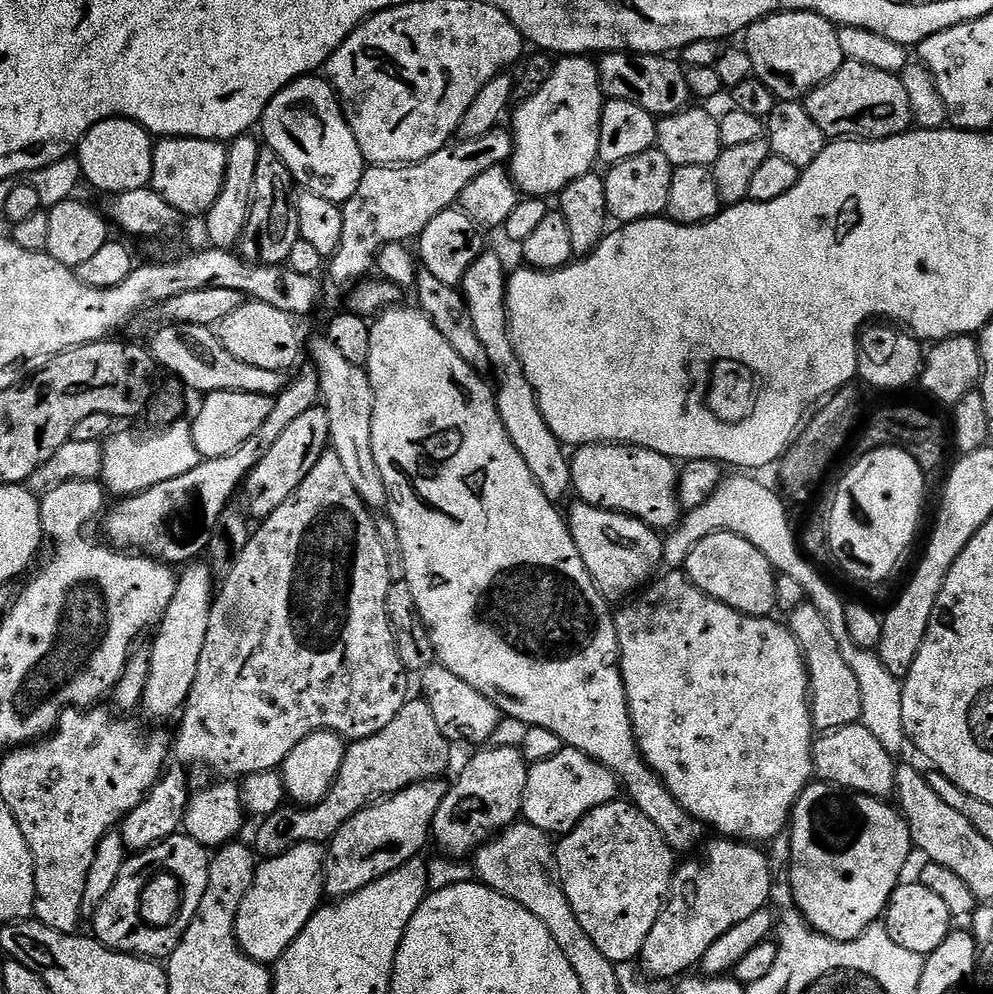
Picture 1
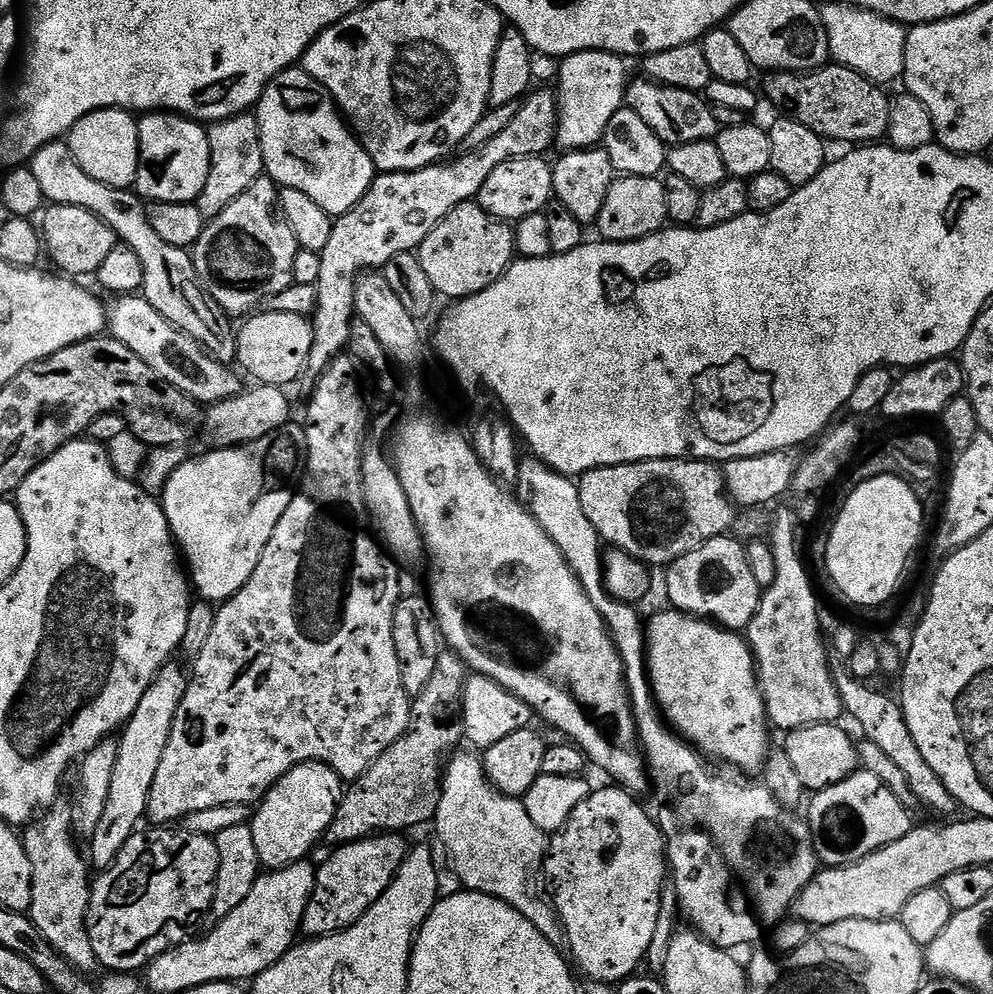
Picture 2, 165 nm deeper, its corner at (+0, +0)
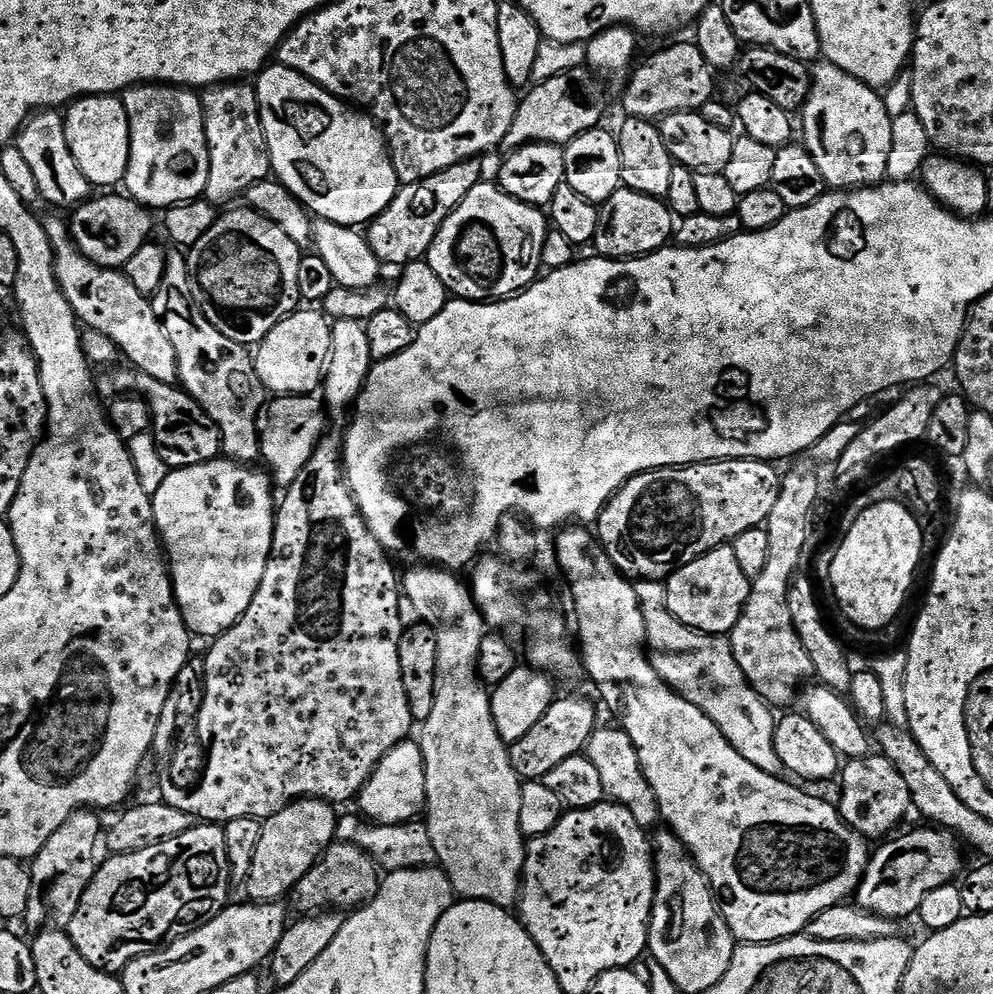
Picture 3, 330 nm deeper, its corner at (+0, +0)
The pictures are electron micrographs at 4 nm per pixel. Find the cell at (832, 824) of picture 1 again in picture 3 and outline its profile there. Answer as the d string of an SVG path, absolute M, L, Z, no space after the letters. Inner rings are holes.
M869 754L860 760L848 760L843 765L839 780L840 816L858 835L865 838L887 837L887 832L898 827L903 822L904 815L912 808L906 781L902 779L902 774L898 774L894 762L890 762L883 754Z

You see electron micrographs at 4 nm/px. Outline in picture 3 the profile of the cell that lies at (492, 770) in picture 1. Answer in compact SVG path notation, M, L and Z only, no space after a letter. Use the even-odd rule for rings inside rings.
M568 696L565 700L557 698L552 701L546 714L538 718L538 723L509 747L510 762L521 781L543 781L544 776L550 774L550 770L554 770L554 766L566 762L566 758L581 755L585 751L588 739L597 728L596 708L590 701L583 700L580 696Z

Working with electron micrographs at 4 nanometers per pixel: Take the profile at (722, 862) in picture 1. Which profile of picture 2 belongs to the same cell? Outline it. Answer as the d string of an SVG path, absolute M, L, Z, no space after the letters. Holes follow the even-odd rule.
M528 458L520 465L520 480L519 487L524 487L528 491L528 500L526 499L526 507L532 516L542 526L542 530L546 530L546 534L550 534L550 538L554 542L554 546L558 546L558 550L562 550L562 554L566 558L566 562L571 566L572 573L576 575L578 580L582 582L582 586L586 590L586 594L590 598L590 602L594 602L594 606L598 610L598 614L602 614L604 625L608 627L608 634L612 637L612 645L616 648L616 653L620 655L620 661L624 663L624 683L628 685L628 700L632 704L632 713L636 719L636 735L639 739L641 749L644 754L644 762L648 766L648 775L650 777L650 792L651 795L656 795L656 812L654 808L654 819L660 826L660 832L664 836L666 845L666 864L670 869L670 884L676 887L676 900L680 903L680 908L686 915L692 919L691 927L699 932L705 940L715 944L718 948L725 950L736 950L739 944L752 944L760 936L760 920L765 920L769 926L775 925L777 921L787 913L790 908L790 901L795 897L796 893L804 888L816 876L817 872L821 871L822 861L816 854L816 845L812 843L812 829L808 827L808 821L803 815L795 816L797 813L791 808L785 808L783 804L778 802L778 798L774 798L774 794L768 785L763 782L757 782L755 779L749 778L745 773L729 767L721 767L721 772L716 772L712 776L709 761L701 756L691 744L685 742L665 721L662 719L662 713L656 706L656 697L652 694L652 686L648 683L648 670L646 667L646 624L636 613L637 609L633 605L624 603L623 600L616 600L608 592L607 586L604 584L604 552L602 551L602 541L599 534L594 530L594 526L590 526L590 518L586 518L586 513L582 510L582 498L580 497L579 483L573 477L564 476L560 472L555 472L549 464L545 464L543 460Z

